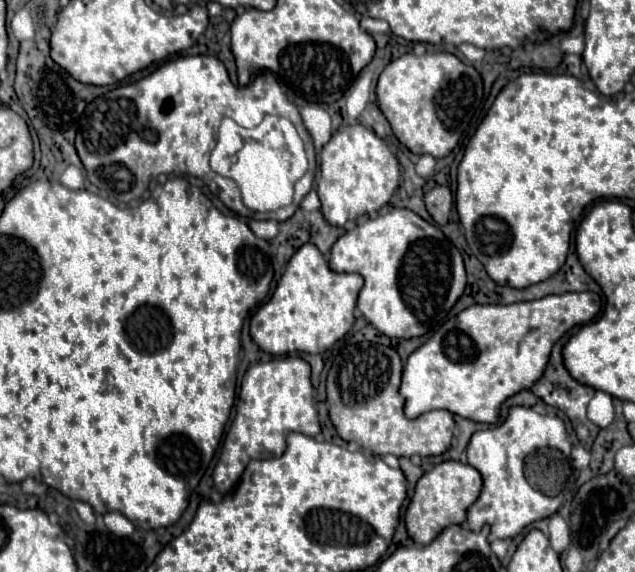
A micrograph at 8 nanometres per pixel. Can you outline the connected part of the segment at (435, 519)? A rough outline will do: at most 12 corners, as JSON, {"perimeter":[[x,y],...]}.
{"perimeter":[[454,460],[418,480],[408,536],[430,544],[462,524],[482,492],[472,466]]}

